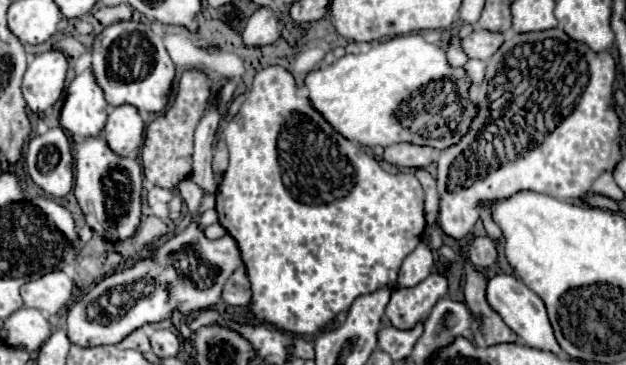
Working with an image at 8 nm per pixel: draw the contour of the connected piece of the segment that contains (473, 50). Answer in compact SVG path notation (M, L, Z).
M474 29L468 37L464 37L462 47L472 59L488 61L500 49L502 41L504 41L502 33L492 33L486 29Z

